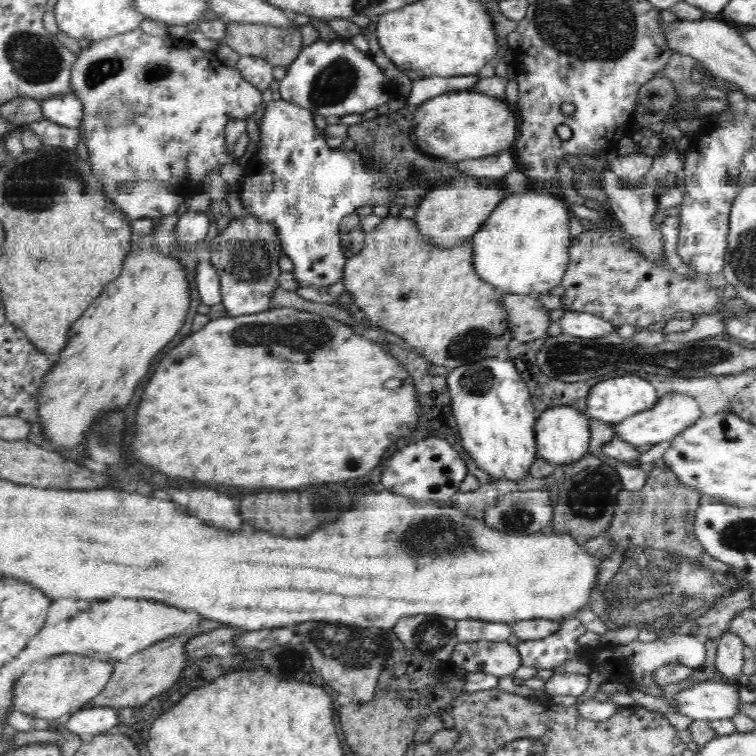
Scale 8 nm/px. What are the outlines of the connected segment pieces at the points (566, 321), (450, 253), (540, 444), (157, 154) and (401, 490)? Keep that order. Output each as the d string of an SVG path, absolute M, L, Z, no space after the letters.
M564 310L558 320L563 333L582 338L598 338L616 331L614 326L594 313Z
M391 213L372 232L365 234L362 250L346 259L343 283L345 291L351 293L353 304L361 310L359 315L365 316L381 330L406 340L422 358L444 368L455 369L502 356L513 339L502 303L505 293L476 274L473 237L468 236L462 244L452 248L434 248L430 238L419 232L416 222L406 213Z
M562 404L545 409L535 424L537 458L543 458L552 464L569 465L588 454L591 439L590 420L578 410Z
M136 28L130 32L122 32L116 36L102 38L92 42L88 50L82 50L77 56L72 68L72 88L71 92L80 98L84 105L84 117L78 129L82 142L86 144L86 155L90 160L92 172L102 181L104 190L116 186L130 186L138 181L159 180L168 182L174 186L174 182L186 180L186 182L203 182L204 178L214 171L220 170L222 166L235 162L237 156L228 151L225 138L225 126L228 121L246 120L263 109L262 93L254 85L244 80L238 68L231 68L218 59L216 52L203 51L185 39L179 39L170 35L152 36L144 33L142 29Z
M431 436L412 441L395 452L381 472L382 484L386 490L401 494L416 501L432 501L446 504L459 492L460 482L468 476L466 462L444 438Z

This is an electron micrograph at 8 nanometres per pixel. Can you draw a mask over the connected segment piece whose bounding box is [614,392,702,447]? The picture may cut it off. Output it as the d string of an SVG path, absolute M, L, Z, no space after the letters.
M668 392L666 396L659 397L652 408L628 416L627 419L614 425L618 437L622 438L624 442L639 447L654 445L664 440L671 441L700 417L702 417L701 410L698 400L694 396L688 396L684 392Z

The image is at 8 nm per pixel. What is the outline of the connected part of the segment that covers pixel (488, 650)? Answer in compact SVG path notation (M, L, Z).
M507 641L458 643L451 656L457 667L469 673L482 671L491 678L512 675L521 665L518 649Z

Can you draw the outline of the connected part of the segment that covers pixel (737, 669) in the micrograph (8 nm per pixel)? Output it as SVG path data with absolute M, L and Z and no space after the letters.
M732 630L716 639L715 666L717 677L726 682L737 680L737 683L741 685L746 680L746 676L742 674L742 665L745 661L742 654L742 650L744 650L742 639Z

